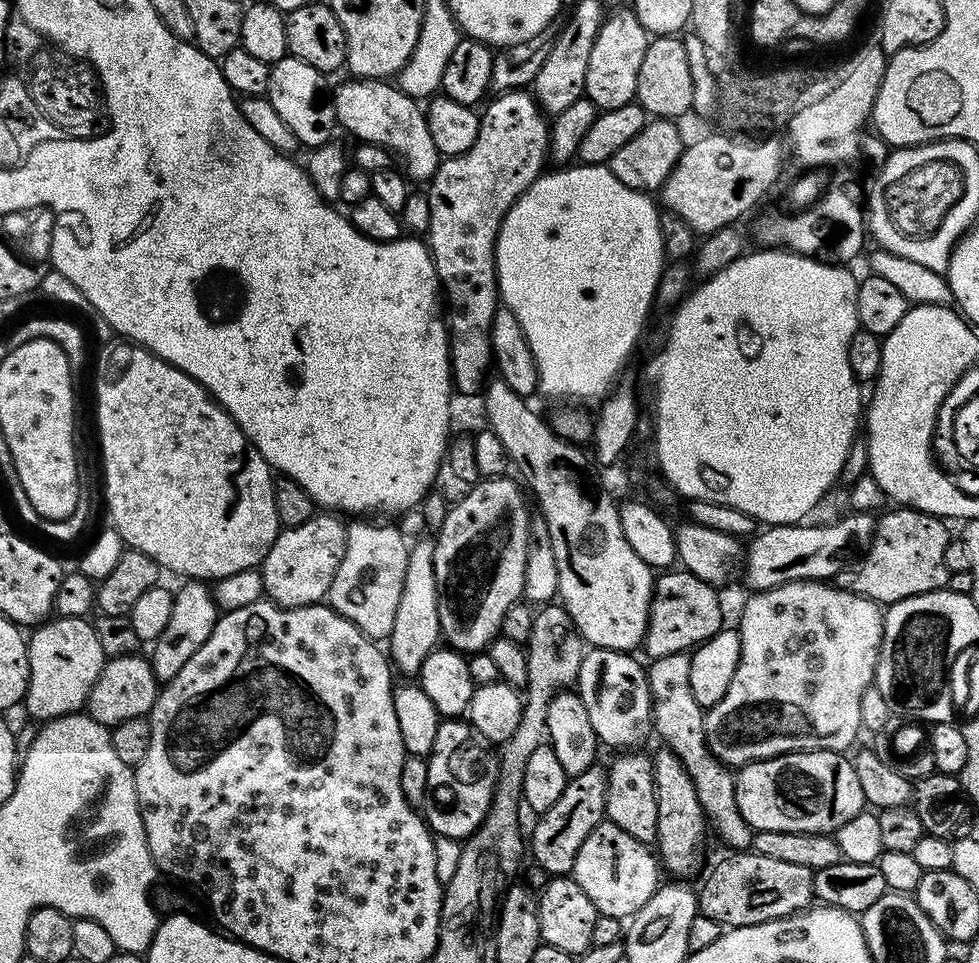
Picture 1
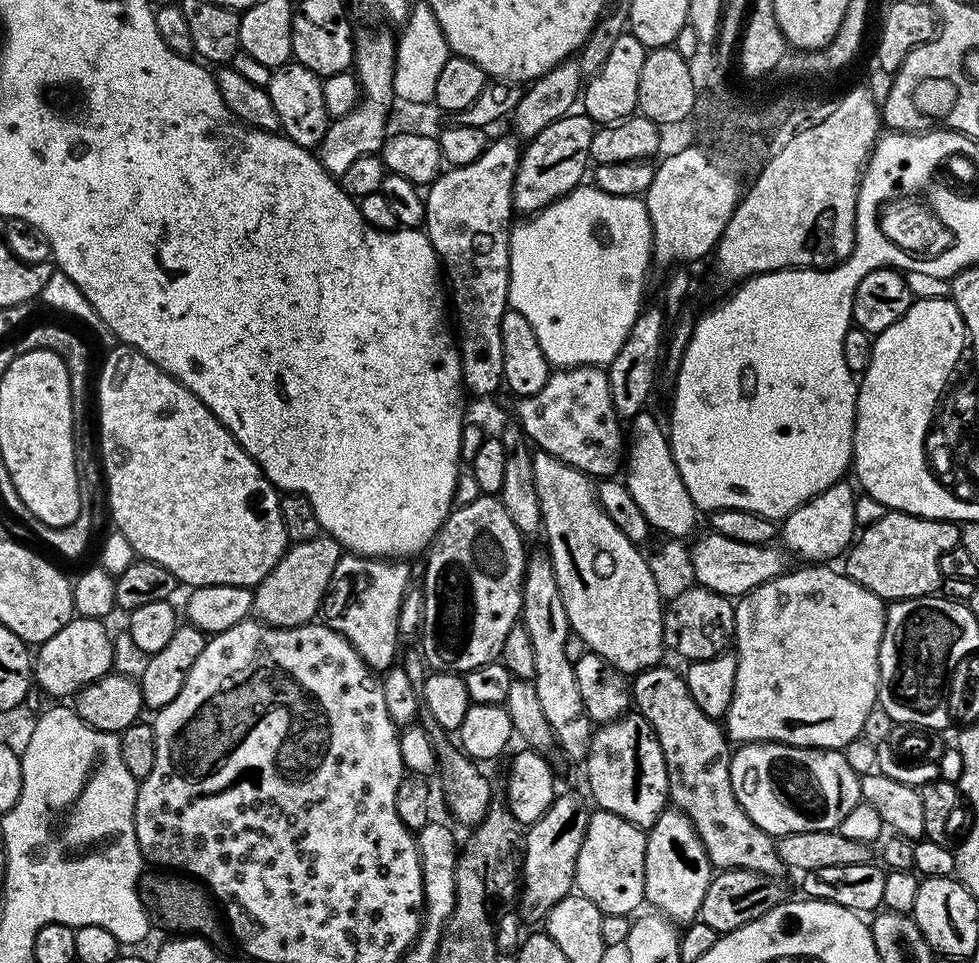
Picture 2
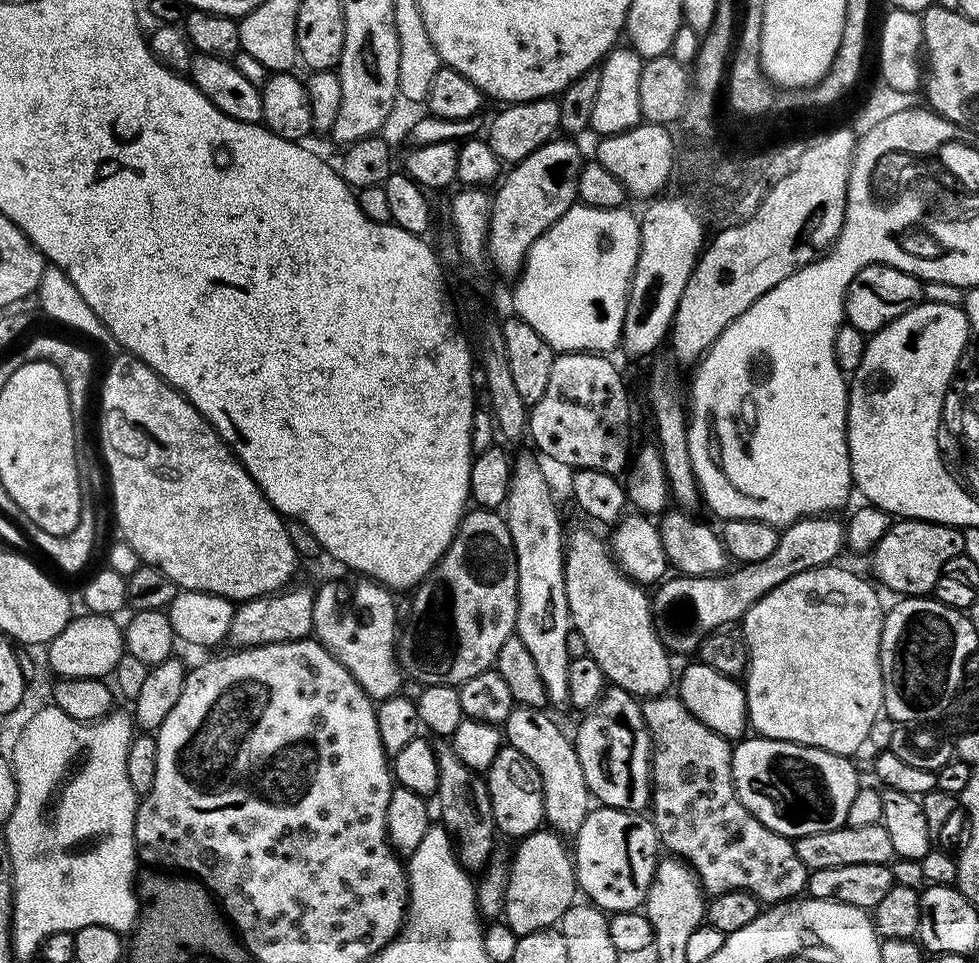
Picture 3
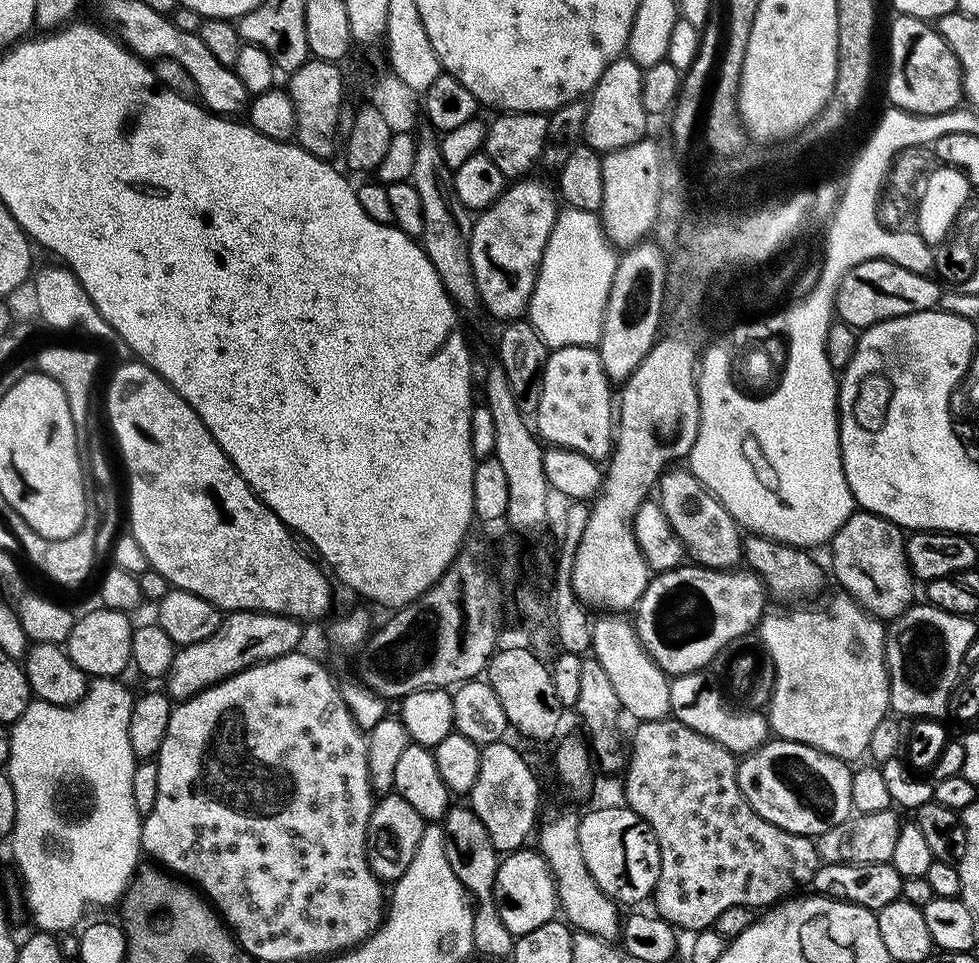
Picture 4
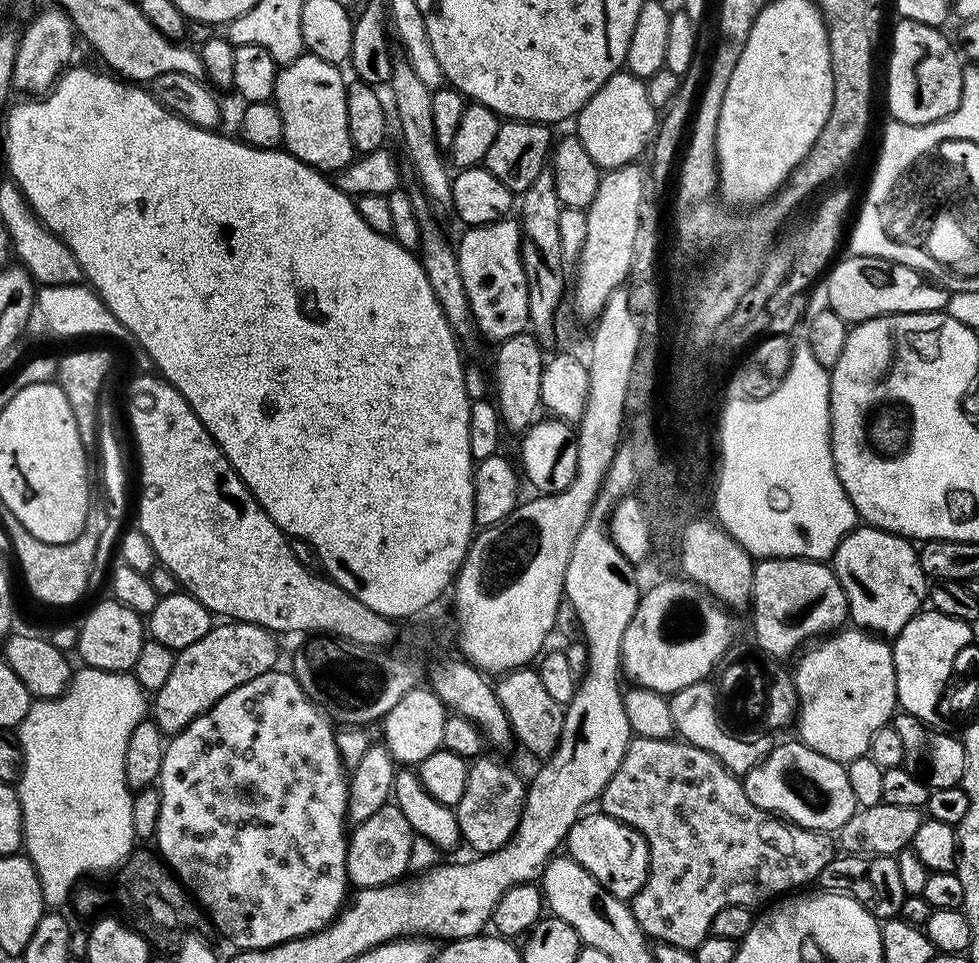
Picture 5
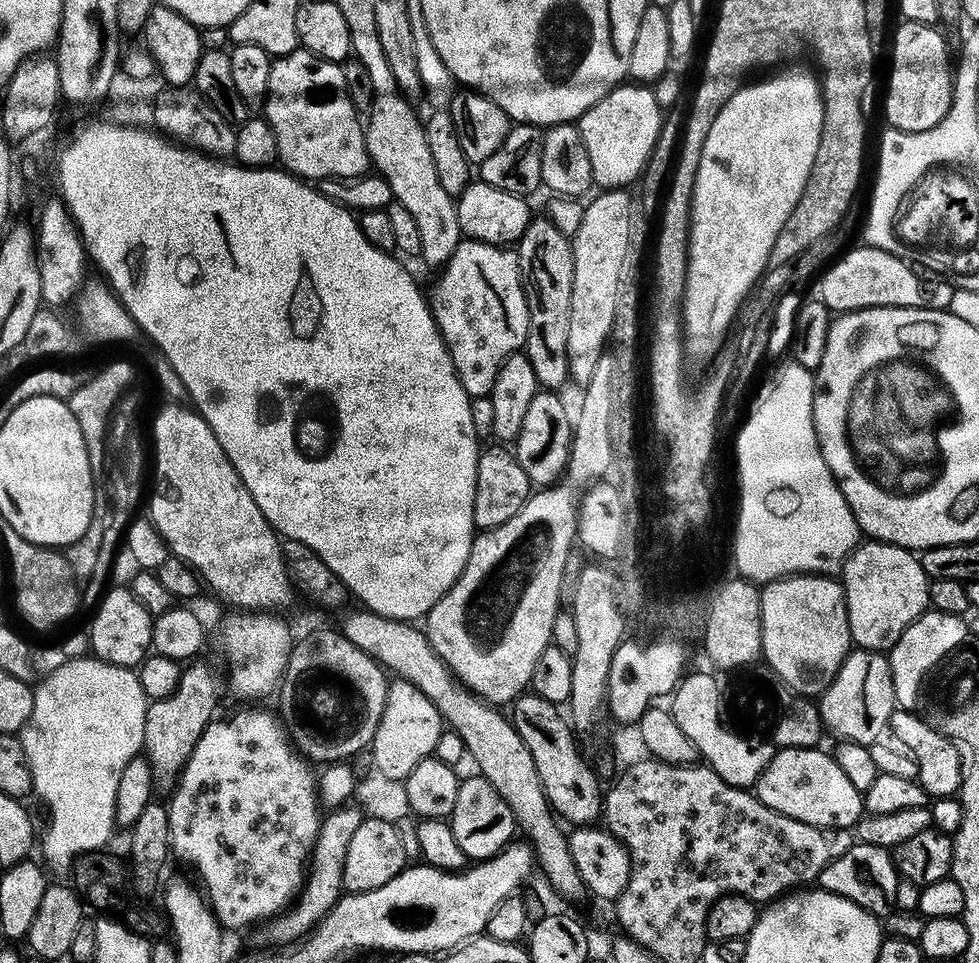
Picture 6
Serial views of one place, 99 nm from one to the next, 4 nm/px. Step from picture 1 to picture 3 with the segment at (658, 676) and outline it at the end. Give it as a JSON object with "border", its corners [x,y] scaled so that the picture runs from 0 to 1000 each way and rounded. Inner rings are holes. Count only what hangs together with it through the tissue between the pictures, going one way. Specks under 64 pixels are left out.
{"border":[[[694,722],[664,723],[655,730],[656,746],[666,767],[666,833],[664,848],[670,857],[673,875],[683,881],[687,890],[694,890],[707,901],[715,921],[724,931],[740,926],[758,924],[770,928],[781,940],[788,941],[816,931],[824,923],[826,902],[815,891],[806,869],[796,868],[783,860],[757,831],[750,830],[752,818],[748,814],[749,774],[729,762],[725,754],[717,754]]]}

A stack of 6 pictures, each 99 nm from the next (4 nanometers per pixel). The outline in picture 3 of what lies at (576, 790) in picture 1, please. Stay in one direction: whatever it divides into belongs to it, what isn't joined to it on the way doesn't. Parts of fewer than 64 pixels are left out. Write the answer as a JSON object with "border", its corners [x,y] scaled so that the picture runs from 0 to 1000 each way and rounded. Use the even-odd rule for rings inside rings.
{"border":[[[549,862],[530,873],[531,876],[521,889],[519,899],[519,915],[517,916],[517,928],[515,929],[514,958],[519,960],[527,973],[552,968],[555,964],[564,964],[571,961],[574,949],[583,939],[589,938],[590,921],[588,914],[588,898],[585,897],[585,886],[576,876],[569,865],[563,862]]]}

